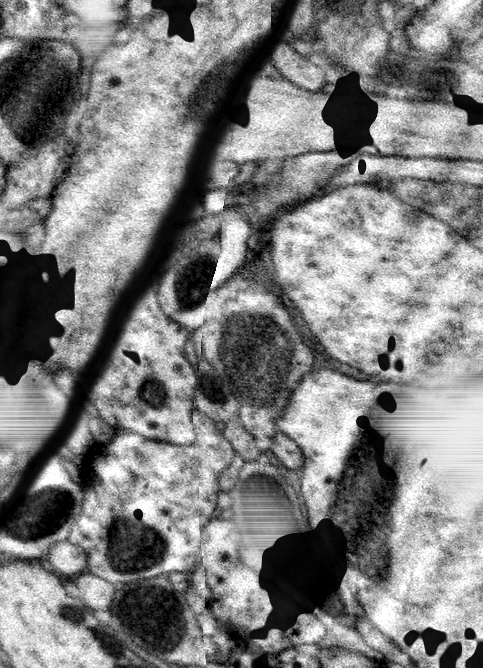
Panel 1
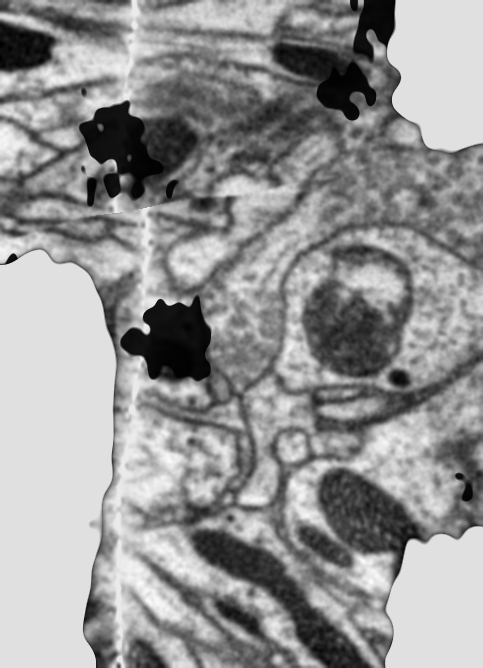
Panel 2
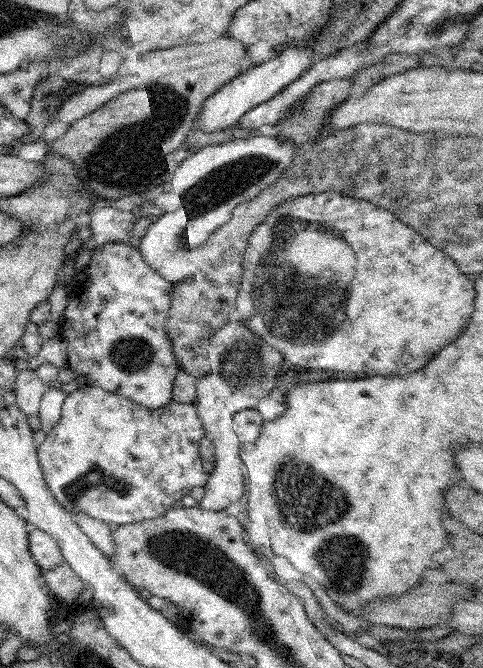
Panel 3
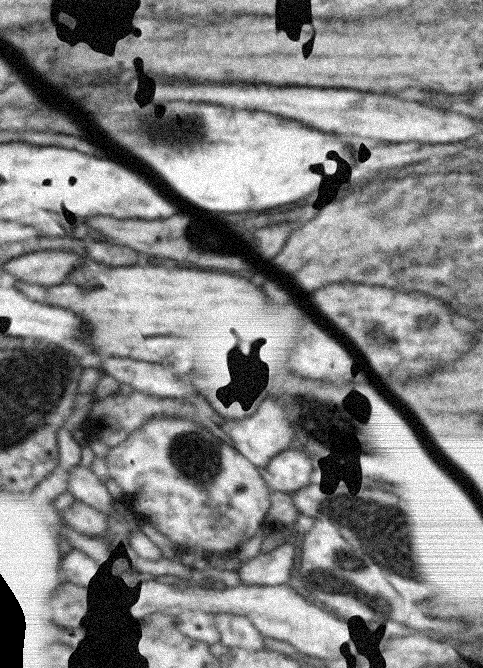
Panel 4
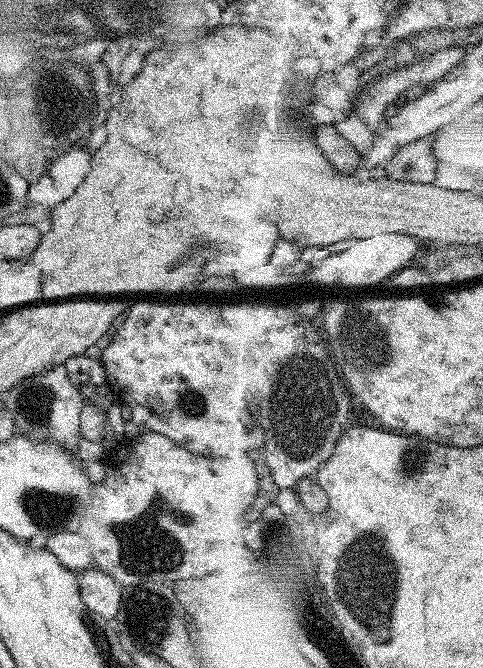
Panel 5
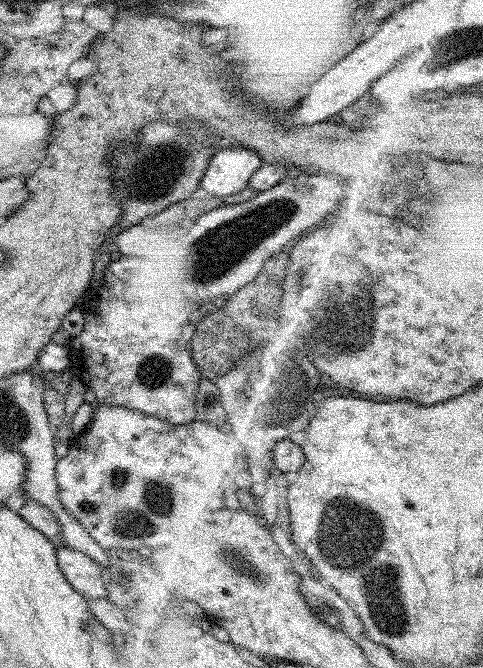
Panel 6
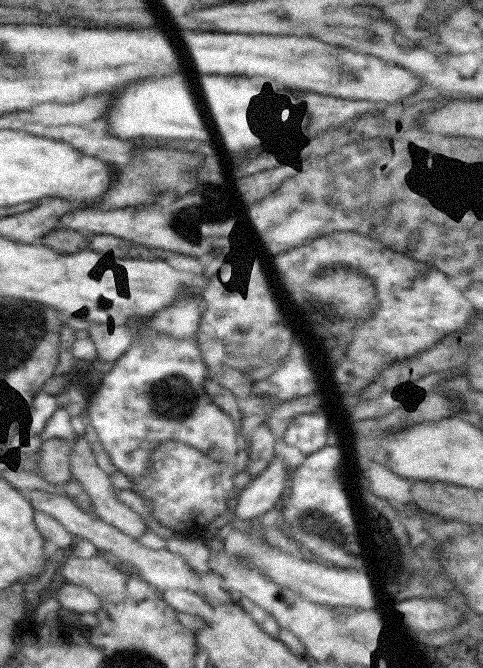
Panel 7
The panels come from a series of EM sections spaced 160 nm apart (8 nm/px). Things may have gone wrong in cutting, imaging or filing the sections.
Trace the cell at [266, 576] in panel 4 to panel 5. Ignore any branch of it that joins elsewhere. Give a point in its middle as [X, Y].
[303, 407]

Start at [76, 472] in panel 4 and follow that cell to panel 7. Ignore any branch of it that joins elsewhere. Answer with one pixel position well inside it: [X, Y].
[95, 483]

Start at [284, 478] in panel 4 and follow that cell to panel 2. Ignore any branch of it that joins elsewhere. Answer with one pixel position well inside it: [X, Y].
[292, 448]

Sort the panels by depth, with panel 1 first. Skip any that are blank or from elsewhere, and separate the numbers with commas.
1, 5, 6, 3, 2, 7, 4

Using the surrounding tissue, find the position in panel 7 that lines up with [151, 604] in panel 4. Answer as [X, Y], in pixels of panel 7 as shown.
[116, 562]

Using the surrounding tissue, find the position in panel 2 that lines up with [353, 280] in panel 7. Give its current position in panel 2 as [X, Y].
[394, 276]

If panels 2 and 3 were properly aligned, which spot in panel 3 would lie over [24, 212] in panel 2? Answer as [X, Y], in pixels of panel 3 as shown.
[22, 187]

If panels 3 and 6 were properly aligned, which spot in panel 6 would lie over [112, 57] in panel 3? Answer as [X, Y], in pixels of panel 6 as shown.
[123, 76]

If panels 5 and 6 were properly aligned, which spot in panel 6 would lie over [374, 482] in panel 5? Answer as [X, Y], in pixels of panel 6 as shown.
[349, 441]

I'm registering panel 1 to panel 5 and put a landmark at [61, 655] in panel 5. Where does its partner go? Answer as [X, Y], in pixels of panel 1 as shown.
[62, 656]

